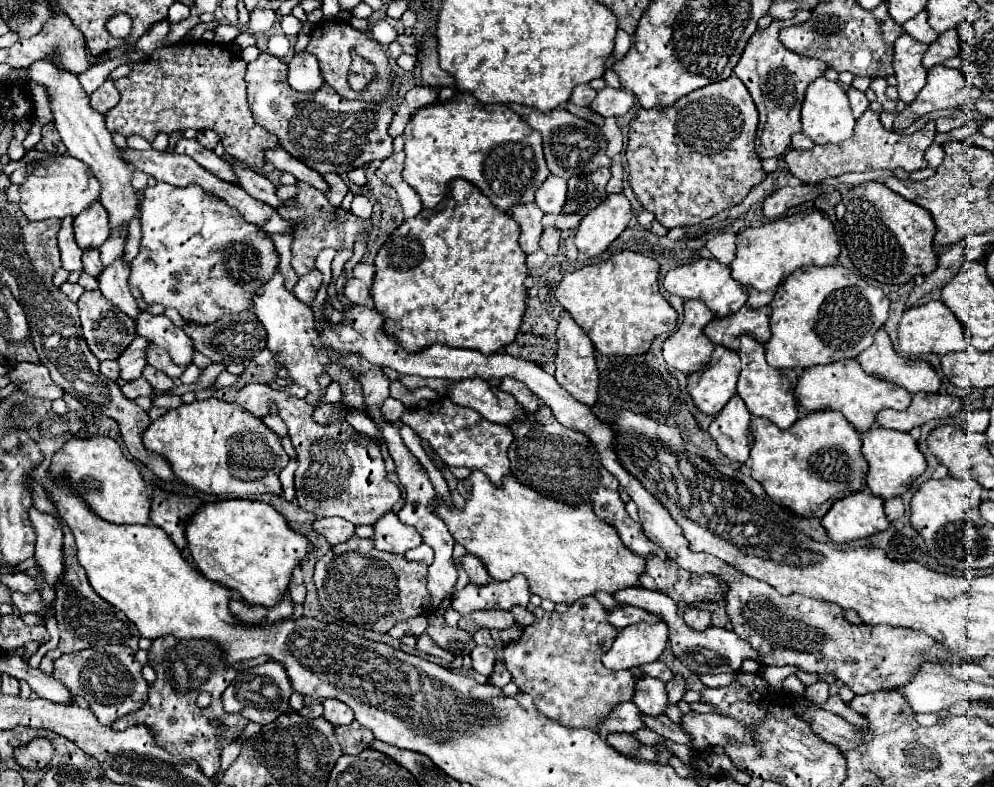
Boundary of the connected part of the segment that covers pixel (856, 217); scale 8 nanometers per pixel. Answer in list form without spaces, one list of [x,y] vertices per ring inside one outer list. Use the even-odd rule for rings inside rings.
[[[871,181],[853,187],[835,207],[841,223],[841,233],[849,259],[857,271],[879,283],[903,285],[917,275],[929,275],[937,267],[937,255],[933,251],[935,225],[931,215],[893,193],[887,185]]]

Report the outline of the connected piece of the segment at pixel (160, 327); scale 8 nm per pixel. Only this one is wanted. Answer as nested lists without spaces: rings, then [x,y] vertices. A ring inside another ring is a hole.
[[[139,311],[137,317],[137,333],[147,337],[155,345],[167,349],[171,359],[177,365],[189,365],[193,357],[193,345],[183,329],[175,327],[165,315],[151,315],[147,311]]]

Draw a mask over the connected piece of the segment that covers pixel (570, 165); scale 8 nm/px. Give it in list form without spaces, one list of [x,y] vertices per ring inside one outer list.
[[[521,107],[521,117],[543,135],[543,149],[545,159],[553,175],[559,175],[563,179],[569,179],[573,175],[583,175],[589,171],[595,171],[599,167],[609,167],[611,159],[605,155],[605,137],[601,129],[567,109],[553,109],[551,113],[541,113],[533,107]]]

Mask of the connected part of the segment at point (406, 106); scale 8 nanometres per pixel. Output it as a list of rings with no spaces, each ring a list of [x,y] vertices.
[[[413,87],[411,91],[407,91],[405,99],[397,107],[397,113],[393,115],[393,121],[391,121],[391,127],[389,127],[389,135],[393,135],[393,137],[403,135],[405,125],[409,123],[411,115],[417,109],[421,109],[421,107],[435,105],[439,101],[437,95],[439,95],[439,91],[435,87]]]

